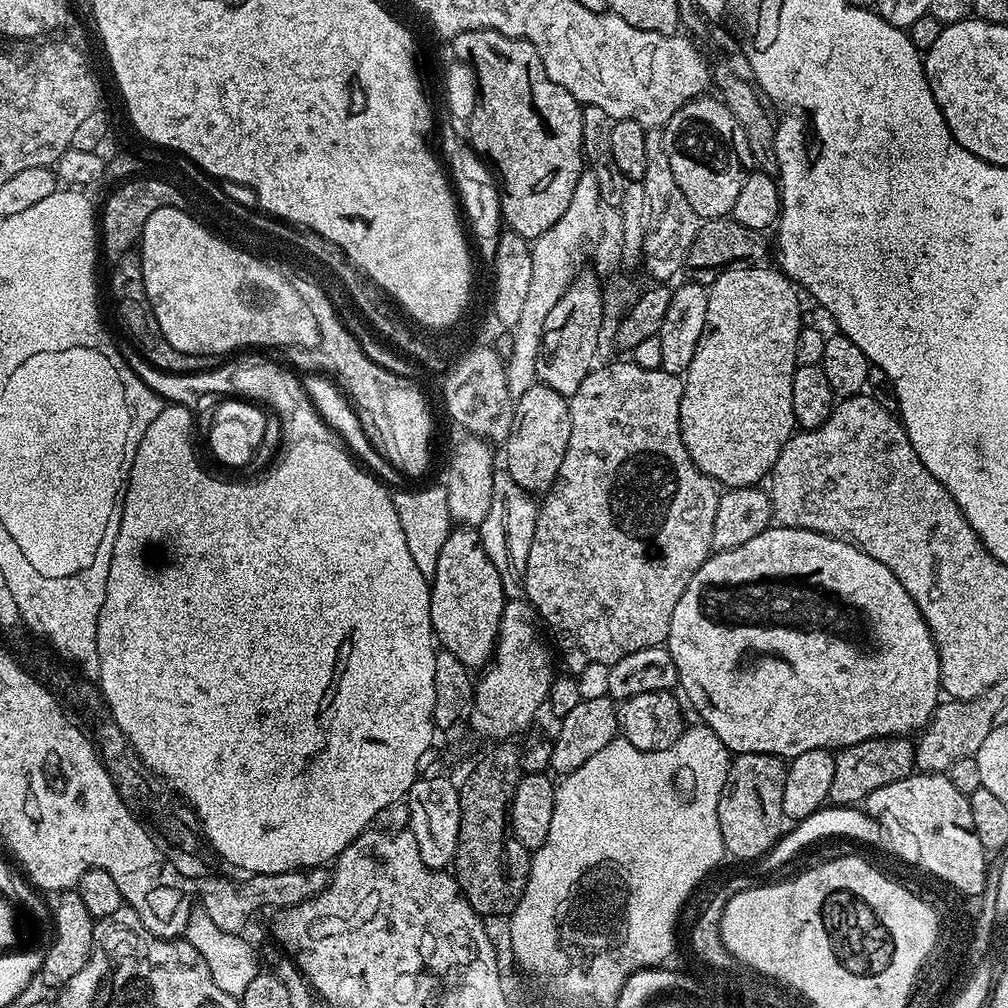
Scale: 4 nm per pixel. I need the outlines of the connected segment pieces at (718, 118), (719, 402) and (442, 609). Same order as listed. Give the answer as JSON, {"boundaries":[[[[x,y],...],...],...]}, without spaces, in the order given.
{"boundaries":[[[[705,94],[686,100],[662,131],[671,173],[682,194],[700,218],[719,220],[731,213],[754,161],[750,142],[746,142],[744,132],[738,131],[734,114],[723,100],[710,97]]],[[[729,266],[719,273],[720,276],[713,284],[707,285],[708,301],[706,302],[706,326],[702,330],[702,338],[698,338],[698,346],[694,350],[694,358],[690,358],[690,366],[682,377],[684,389],[680,399],[680,433],[682,442],[698,470],[706,474],[717,485],[729,488],[751,488],[761,483],[760,479],[767,477],[776,464],[778,454],[782,454],[782,446],[794,435],[797,427],[794,418],[794,406],[792,405],[792,383],[797,370],[796,347],[798,346],[798,334],[802,327],[800,321],[800,300],[796,297],[797,289],[791,280],[783,272],[772,268],[760,268],[764,266]]],[[[456,526],[451,529],[438,557],[437,573],[430,579],[430,622],[443,651],[454,654],[470,670],[480,670],[492,658],[498,627],[506,603],[506,582],[486,554],[477,529]]]]}

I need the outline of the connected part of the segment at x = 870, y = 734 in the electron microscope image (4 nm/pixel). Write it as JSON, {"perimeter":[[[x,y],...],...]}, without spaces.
{"perimeter":[[[769,526],[762,534],[758,534],[758,538],[750,538],[750,542],[742,542],[742,546],[738,546],[734,550],[716,552],[709,556],[708,561],[698,570],[698,574],[694,574],[694,578],[690,578],[690,586],[686,586],[686,594],[682,594],[682,598],[678,598],[678,606],[674,606],[674,618],[670,618],[670,634],[666,641],[666,647],[669,654],[674,658],[679,691],[684,691],[684,696],[692,703],[693,710],[704,719],[701,721],[724,743],[724,747],[732,754],[761,752],[771,756],[791,758],[798,754],[806,754],[806,750],[814,750],[815,748],[839,750],[858,742],[877,740],[879,736],[916,734],[928,727],[929,722],[932,721],[932,715],[936,713],[936,705],[941,703],[942,700],[940,652],[936,649],[932,631],[928,629],[928,623],[922,618],[918,606],[914,606],[910,594],[906,594],[906,586],[902,586],[902,582],[898,582],[898,578],[894,578],[894,574],[890,570],[886,570],[886,566],[882,566],[882,562],[870,558],[870,554],[866,554],[856,545],[848,544],[845,540],[836,540],[826,534],[818,534],[814,530]]]}

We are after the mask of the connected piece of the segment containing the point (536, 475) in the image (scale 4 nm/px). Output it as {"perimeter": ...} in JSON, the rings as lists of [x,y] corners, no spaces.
{"perimeter":[[[538,382],[517,397],[514,404],[511,432],[504,441],[507,475],[529,494],[547,493],[558,478],[558,470],[562,470],[562,458],[566,458],[566,446],[569,442],[568,400]]]}

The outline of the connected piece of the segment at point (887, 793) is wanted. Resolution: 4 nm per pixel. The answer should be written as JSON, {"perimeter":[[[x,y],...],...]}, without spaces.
{"perimeter":[[[913,774],[898,782],[890,782],[890,786],[882,786],[865,798],[862,808],[881,825],[887,843],[892,843],[893,850],[900,855],[897,857],[903,863],[924,874],[929,871],[940,873],[940,877],[948,877],[948,880],[967,889],[967,892],[980,889],[986,853],[982,842],[978,842],[978,834],[974,834],[974,818],[970,818],[968,797],[954,790],[947,775]]]}

